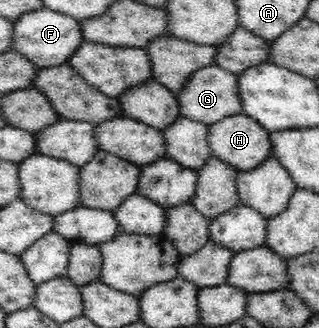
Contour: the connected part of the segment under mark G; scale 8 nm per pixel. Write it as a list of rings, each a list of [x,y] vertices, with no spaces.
[[[216,65],[197,69],[191,75],[191,79],[185,83],[185,87],[176,95],[181,116],[207,126],[213,125],[229,115],[241,115],[241,109],[243,109],[237,75]]]

